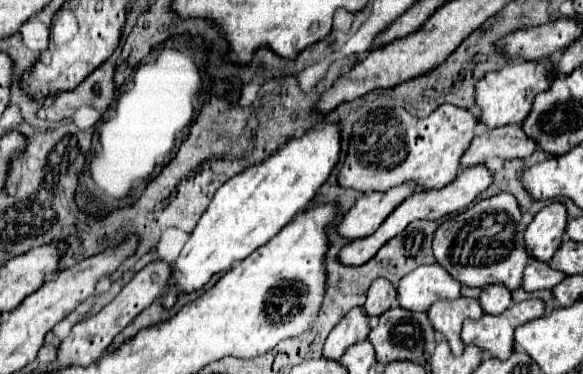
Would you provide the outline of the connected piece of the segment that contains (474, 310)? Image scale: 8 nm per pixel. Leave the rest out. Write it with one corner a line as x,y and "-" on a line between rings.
456,298
456,300
444,300
438,304
432,304
428,310
430,324
436,332
442,334
442,338
448,342
454,356
460,356
464,352
464,344
460,340
460,328
466,318
478,320
482,316
482,308
478,300
470,298

